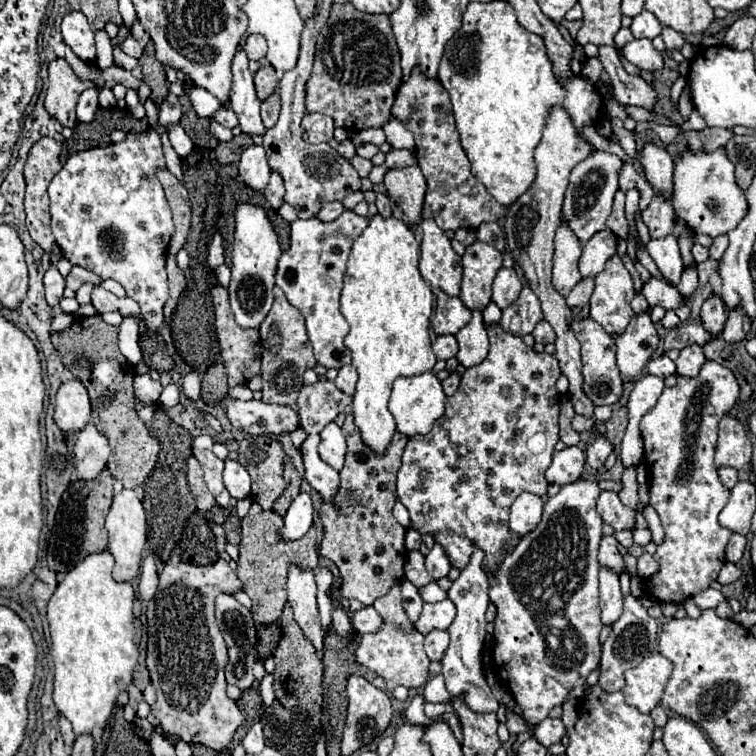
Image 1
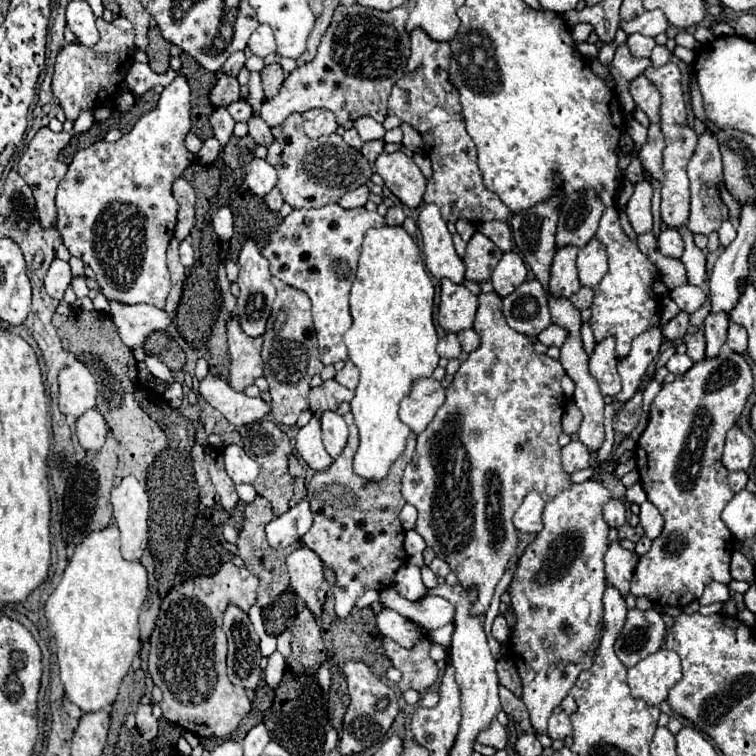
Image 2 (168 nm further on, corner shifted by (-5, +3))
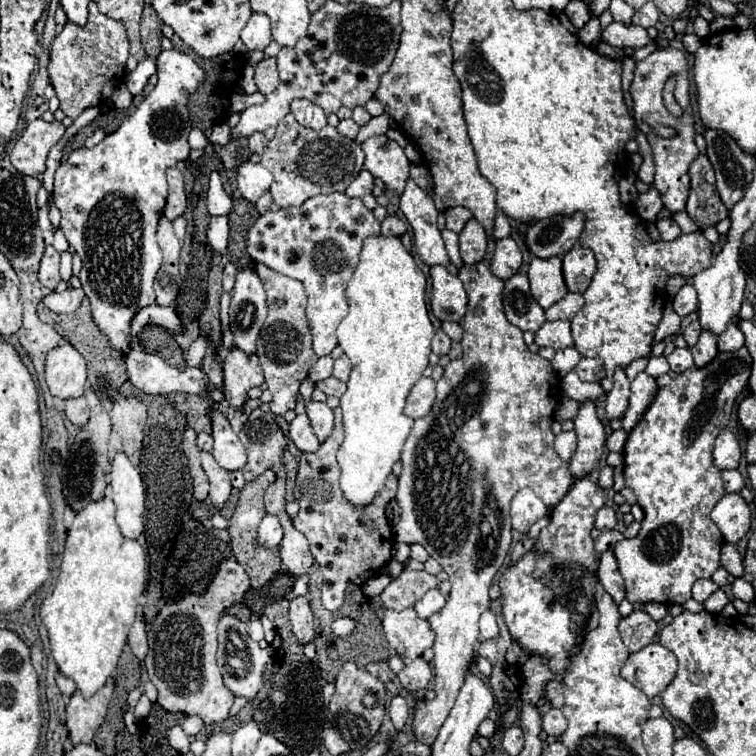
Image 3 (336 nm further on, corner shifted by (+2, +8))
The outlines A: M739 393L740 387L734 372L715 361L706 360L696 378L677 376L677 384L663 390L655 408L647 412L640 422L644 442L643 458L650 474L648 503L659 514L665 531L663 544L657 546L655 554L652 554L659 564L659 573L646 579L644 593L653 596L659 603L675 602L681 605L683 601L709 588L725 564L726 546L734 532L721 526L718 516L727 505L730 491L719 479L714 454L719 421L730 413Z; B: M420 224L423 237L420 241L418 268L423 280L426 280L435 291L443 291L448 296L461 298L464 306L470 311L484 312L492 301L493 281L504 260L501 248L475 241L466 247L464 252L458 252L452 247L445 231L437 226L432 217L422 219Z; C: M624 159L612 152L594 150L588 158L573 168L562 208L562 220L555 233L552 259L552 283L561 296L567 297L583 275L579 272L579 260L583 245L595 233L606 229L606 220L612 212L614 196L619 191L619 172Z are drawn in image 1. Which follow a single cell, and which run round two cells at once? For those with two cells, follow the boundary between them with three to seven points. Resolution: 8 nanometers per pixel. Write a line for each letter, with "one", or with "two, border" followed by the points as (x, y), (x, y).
A: one
B: two, border (461, 252), (462, 278), (458, 296)
C: two, border (563, 218), (573, 232), (582, 245)

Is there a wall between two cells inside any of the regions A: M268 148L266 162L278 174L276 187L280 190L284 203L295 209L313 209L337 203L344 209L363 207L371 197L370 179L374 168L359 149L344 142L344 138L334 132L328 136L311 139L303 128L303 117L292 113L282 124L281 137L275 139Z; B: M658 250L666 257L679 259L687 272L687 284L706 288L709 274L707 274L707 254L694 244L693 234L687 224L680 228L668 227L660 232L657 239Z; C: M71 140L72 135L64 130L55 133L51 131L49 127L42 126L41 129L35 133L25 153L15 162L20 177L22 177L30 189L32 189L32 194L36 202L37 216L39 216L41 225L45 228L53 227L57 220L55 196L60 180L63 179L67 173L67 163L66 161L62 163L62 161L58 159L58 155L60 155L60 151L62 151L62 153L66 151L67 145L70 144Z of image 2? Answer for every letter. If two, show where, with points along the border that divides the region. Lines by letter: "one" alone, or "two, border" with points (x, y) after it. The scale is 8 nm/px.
A: two, border (368, 184), (361, 184), (356, 188), (348, 190), (338, 201)
B: two, border (677, 228), (684, 244), (683, 253), (679, 259)
C: one

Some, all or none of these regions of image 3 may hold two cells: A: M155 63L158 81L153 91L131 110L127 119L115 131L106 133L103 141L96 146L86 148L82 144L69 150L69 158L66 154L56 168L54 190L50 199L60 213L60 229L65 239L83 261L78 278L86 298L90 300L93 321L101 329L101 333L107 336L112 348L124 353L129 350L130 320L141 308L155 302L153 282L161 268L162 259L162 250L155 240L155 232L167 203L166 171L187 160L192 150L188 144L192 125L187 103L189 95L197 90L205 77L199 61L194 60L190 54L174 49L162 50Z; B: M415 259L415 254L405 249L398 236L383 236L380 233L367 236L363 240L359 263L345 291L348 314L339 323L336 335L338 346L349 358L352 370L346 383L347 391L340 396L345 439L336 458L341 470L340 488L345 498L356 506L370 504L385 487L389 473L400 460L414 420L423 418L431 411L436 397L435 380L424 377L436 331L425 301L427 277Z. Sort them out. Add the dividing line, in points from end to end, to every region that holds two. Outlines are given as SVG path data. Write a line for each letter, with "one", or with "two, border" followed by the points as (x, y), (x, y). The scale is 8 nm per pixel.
A: one
B: two, border (423, 377), (410, 388), (405, 398), (403, 412), (413, 421)

